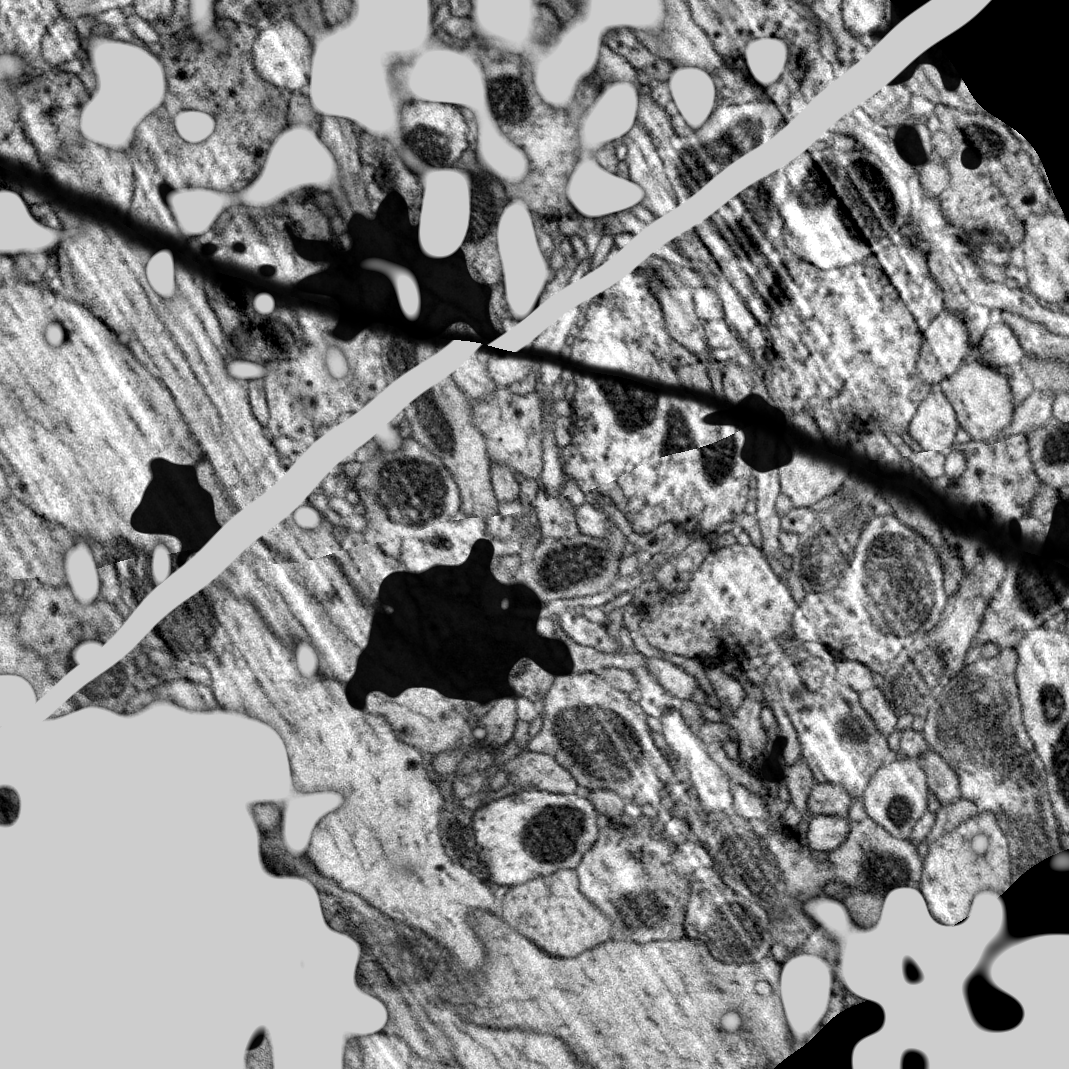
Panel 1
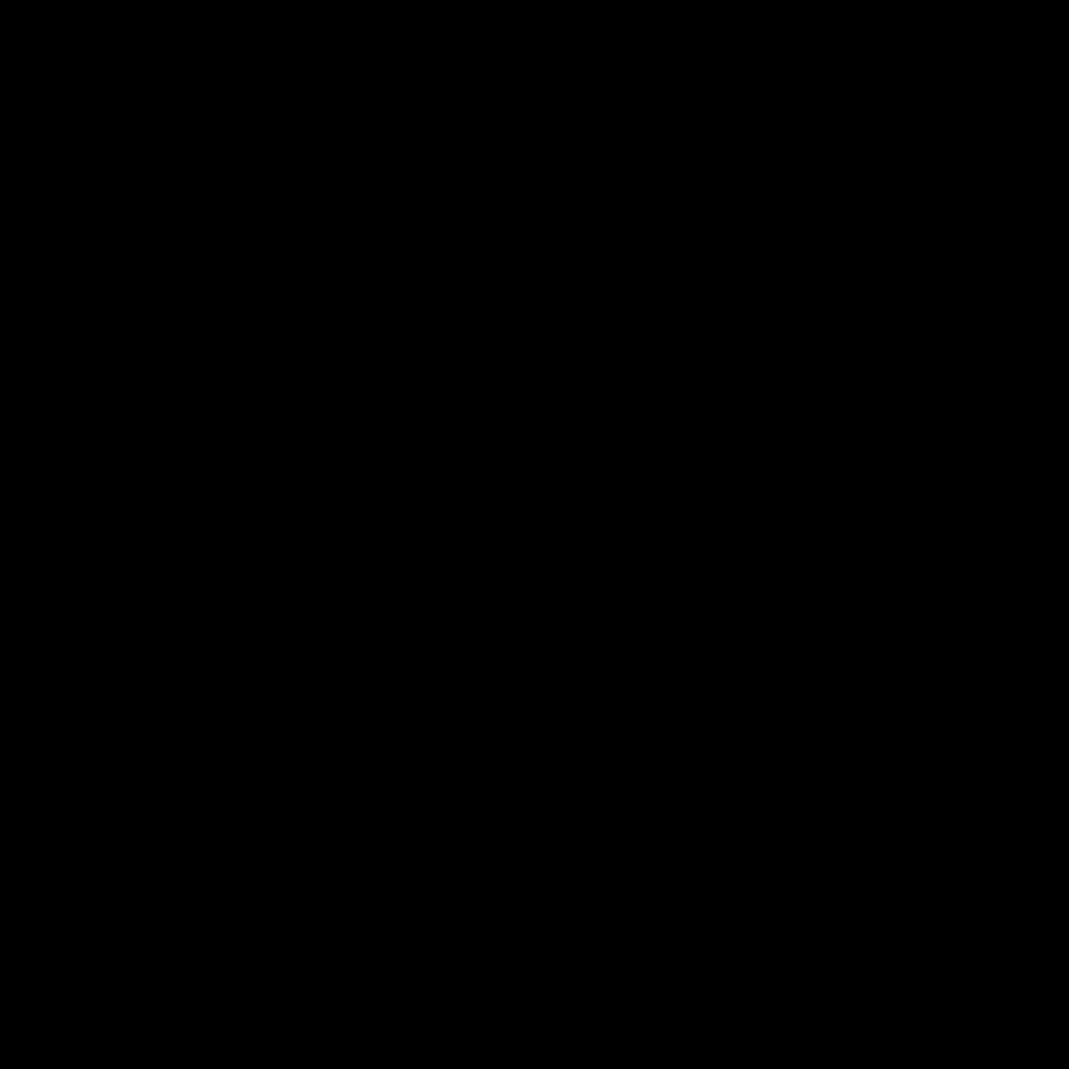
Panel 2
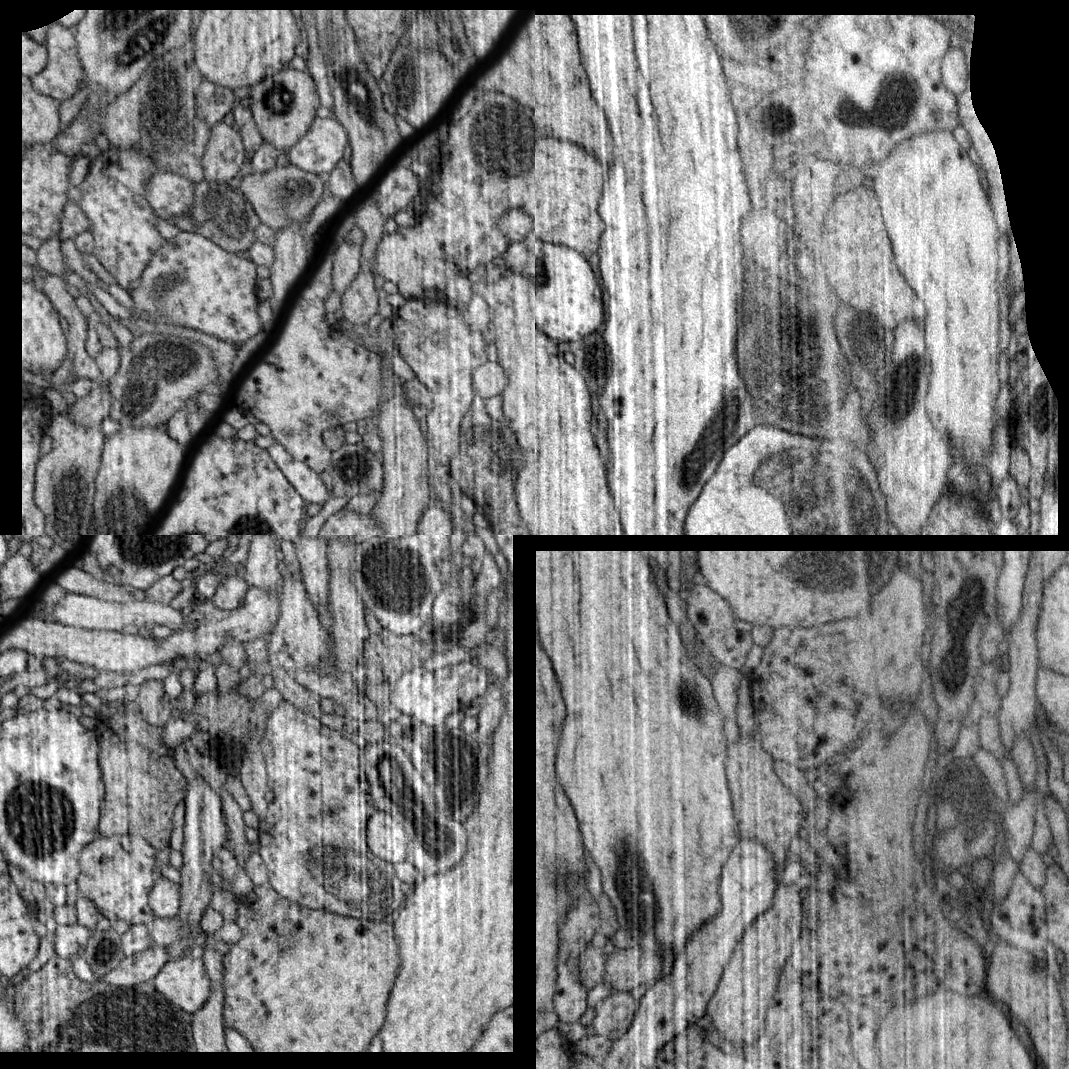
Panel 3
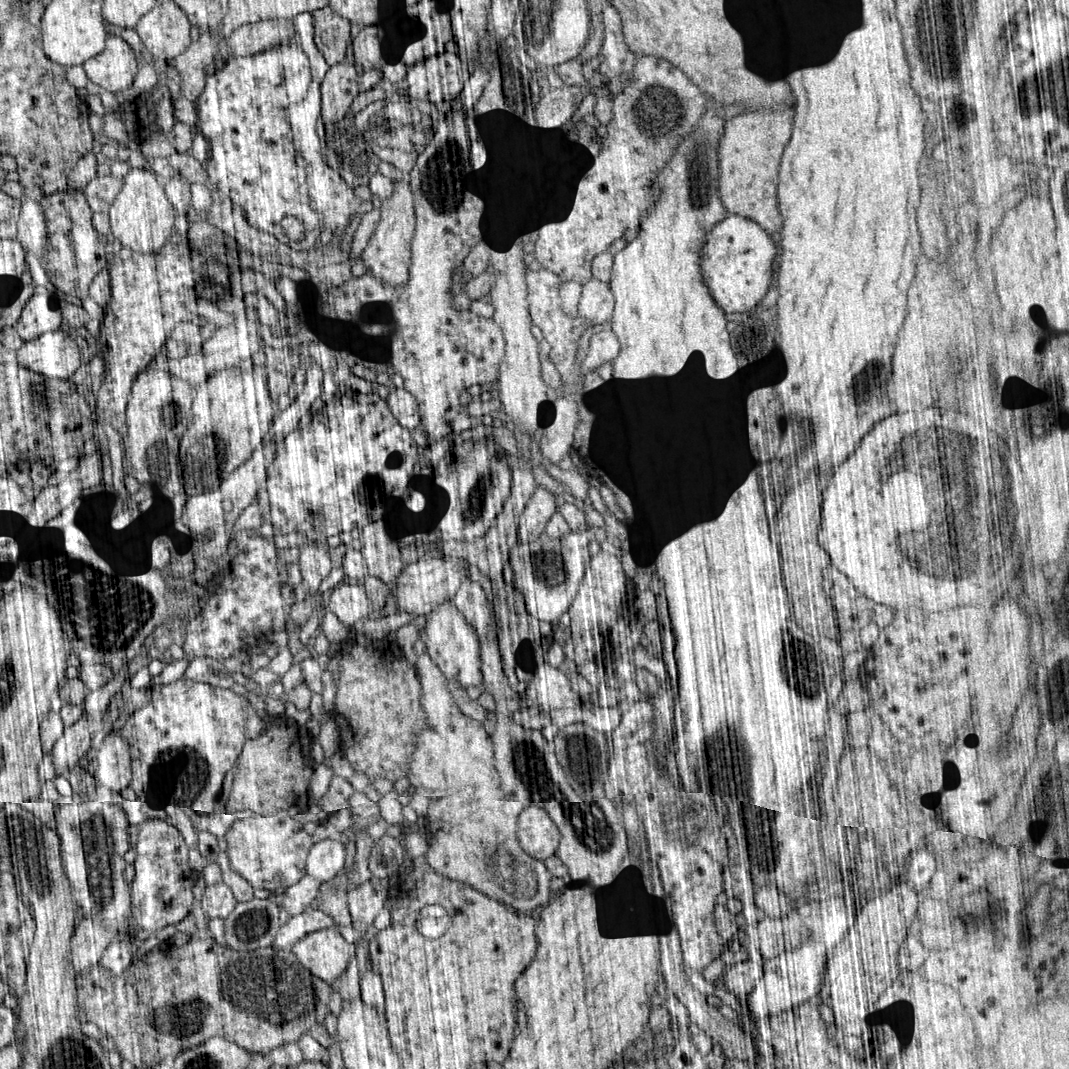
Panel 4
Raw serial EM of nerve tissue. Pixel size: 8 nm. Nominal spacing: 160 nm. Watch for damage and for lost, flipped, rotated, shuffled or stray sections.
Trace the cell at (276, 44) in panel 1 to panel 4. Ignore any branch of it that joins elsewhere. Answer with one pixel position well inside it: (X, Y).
(327, 954)

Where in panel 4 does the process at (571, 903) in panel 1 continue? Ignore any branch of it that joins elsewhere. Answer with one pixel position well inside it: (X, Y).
(749, 147)

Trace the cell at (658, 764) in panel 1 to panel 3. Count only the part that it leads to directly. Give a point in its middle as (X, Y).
(441, 353)

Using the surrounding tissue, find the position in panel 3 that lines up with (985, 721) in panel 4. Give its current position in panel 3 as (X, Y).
(877, 730)

